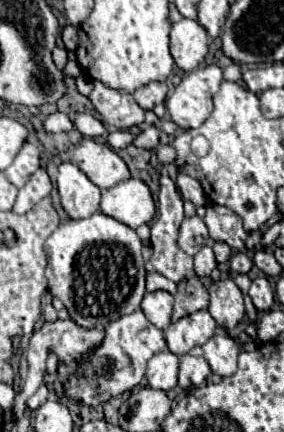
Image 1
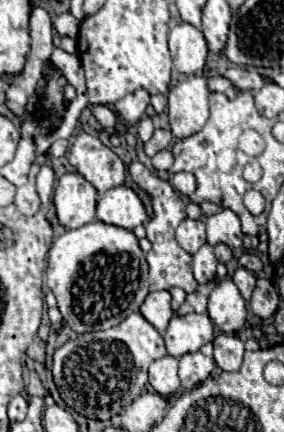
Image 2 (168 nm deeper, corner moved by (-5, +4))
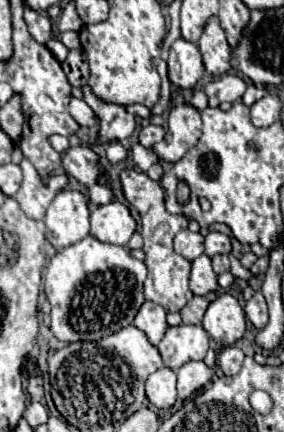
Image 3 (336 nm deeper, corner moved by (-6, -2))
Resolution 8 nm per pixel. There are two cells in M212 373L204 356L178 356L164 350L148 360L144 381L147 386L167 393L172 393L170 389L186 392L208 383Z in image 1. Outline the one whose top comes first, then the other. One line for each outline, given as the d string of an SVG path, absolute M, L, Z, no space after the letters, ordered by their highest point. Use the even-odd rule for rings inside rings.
M170 350L160 351L148 360L145 384L154 389L172 393L170 389L178 389L180 356Z
M182 355L180 356L178 389L184 389L182 392L186 392L204 385L208 383L212 373L212 368L204 356Z

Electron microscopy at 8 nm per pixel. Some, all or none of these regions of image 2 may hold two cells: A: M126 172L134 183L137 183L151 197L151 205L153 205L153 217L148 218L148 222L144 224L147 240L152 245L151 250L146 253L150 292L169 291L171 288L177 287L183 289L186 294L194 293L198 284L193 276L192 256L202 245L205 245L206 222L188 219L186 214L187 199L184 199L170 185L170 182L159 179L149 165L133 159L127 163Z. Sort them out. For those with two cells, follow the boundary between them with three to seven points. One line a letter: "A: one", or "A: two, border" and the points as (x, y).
A: two, border (186, 218), (176, 227), (175, 237), (178, 244), (192, 255)

